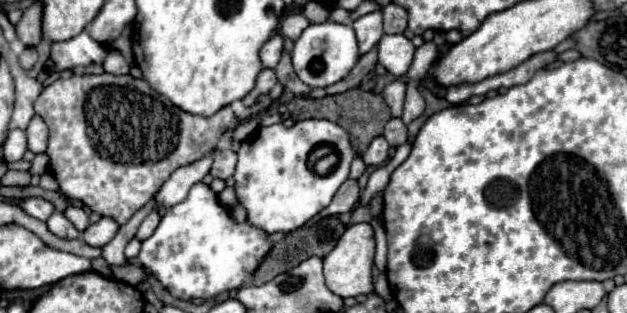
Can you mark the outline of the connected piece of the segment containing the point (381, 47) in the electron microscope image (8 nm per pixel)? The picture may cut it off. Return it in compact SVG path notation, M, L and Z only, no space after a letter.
M384 35L378 43L378 63L384 65L392 75L406 75L416 47L404 35Z

